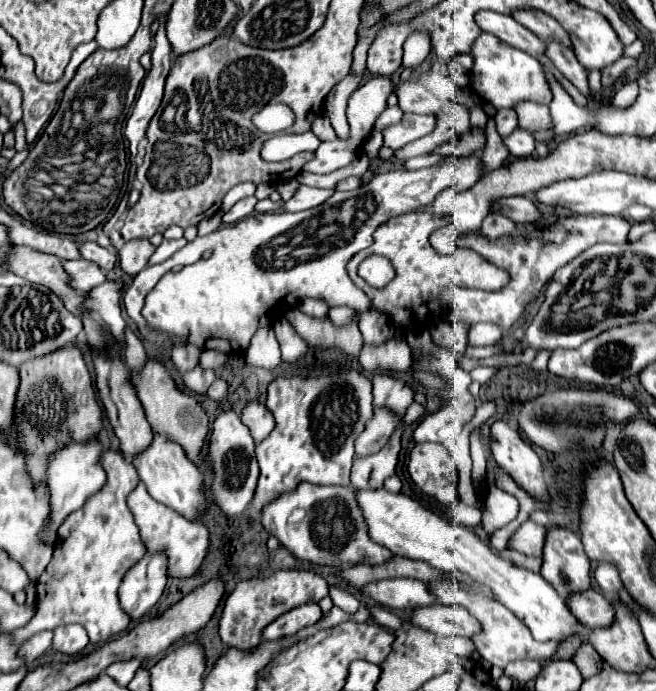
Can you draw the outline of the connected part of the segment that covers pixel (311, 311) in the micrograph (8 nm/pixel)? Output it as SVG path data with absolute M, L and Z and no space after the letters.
M303 298L301 300L301 312L309 314L309 316L327 316L327 302L319 300L319 298Z

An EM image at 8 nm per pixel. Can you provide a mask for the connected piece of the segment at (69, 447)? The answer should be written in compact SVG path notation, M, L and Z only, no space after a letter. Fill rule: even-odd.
M91 438L85 444L79 442L67 442L65 448L59 448L49 454L47 460L47 484L51 488L51 504L55 512L51 514L53 530L47 532L47 540L55 538L55 530L61 526L65 516L77 508L81 508L91 494L101 490L105 484L105 470L101 466L101 454L103 454L103 442L99 438Z

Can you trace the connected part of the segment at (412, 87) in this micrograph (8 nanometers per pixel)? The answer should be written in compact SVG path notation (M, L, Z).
M403 82L397 88L397 98L403 112L433 114L433 116L441 112L441 100L419 82Z

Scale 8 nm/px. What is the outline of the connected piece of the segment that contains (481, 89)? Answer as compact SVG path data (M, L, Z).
M485 32L477 38L471 52L475 56L475 66L477 66L477 76L473 76L473 90L481 100L489 100L497 110L513 108L517 100L533 100L541 104L551 102L553 96L545 72L541 64L527 52L521 52L519 48L513 48L497 40L497 36Z

